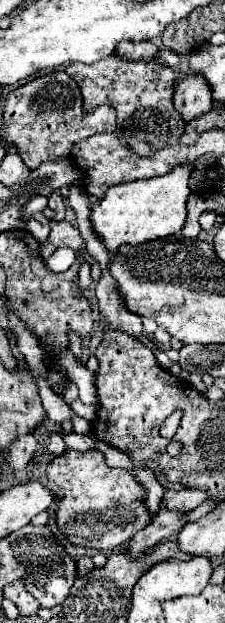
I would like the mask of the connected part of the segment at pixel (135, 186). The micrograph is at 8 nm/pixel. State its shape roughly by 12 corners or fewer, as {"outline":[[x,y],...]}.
{"outline":[[189,170],[111,186],[91,224],[109,254],[179,232]]}

